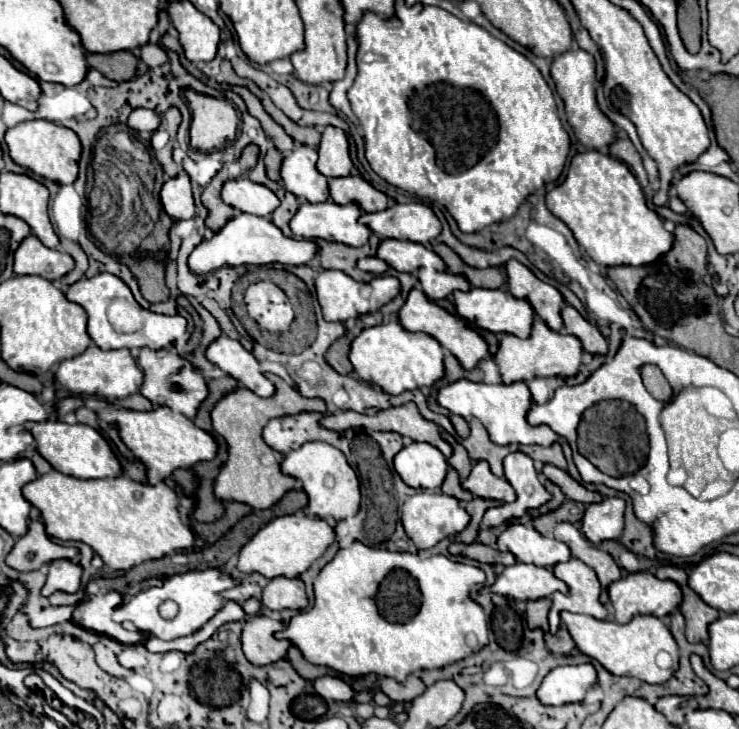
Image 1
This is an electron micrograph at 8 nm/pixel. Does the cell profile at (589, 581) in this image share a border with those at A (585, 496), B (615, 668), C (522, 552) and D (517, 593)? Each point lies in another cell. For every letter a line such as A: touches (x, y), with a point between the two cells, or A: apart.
A: apart
B: touches (580, 613)
C: touches (562, 562)
D: touches (564, 583)

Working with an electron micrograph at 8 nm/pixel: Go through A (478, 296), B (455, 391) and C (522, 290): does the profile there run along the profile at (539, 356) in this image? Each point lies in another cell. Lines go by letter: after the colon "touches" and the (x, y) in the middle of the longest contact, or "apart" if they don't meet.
A: touches (517, 335)
B: touches (514, 381)
C: touches (548, 325)

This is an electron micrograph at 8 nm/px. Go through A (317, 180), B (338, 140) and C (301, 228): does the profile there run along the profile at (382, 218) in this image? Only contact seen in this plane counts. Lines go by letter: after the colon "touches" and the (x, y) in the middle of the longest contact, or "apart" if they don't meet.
A: apart
B: apart
C: touches (364, 223)

